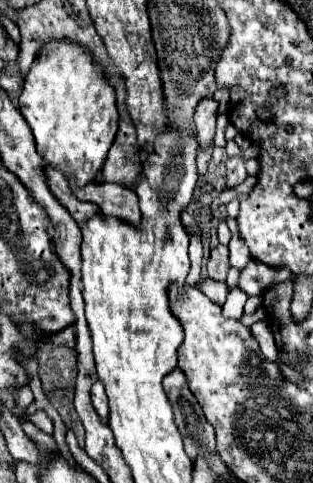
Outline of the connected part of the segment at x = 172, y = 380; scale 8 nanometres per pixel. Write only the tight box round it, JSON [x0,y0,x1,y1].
[163,368,215,462]

